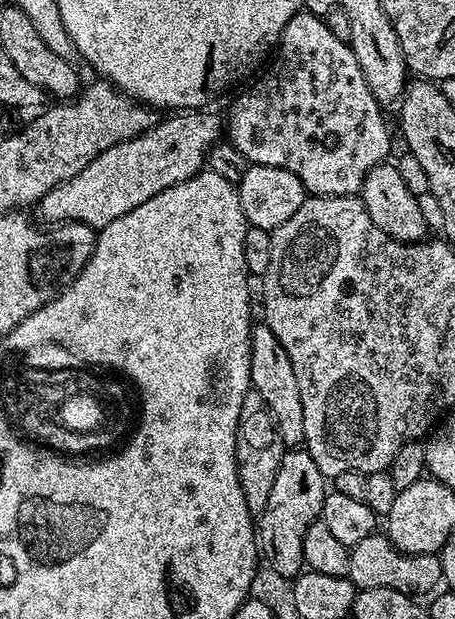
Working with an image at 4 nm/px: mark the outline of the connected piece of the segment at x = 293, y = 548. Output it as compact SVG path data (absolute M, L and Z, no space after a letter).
M286 449L279 472L275 472L275 485L267 496L267 508L263 508L255 526L264 565L266 562L279 577L292 580L306 569L303 536L307 536L307 528L320 519L326 493L327 480L319 468L315 468L315 460L311 460L308 450Z

